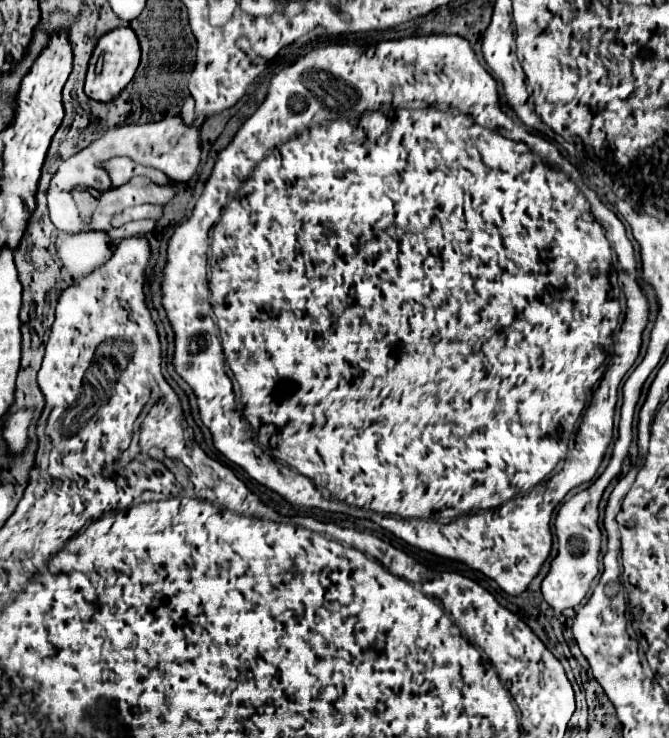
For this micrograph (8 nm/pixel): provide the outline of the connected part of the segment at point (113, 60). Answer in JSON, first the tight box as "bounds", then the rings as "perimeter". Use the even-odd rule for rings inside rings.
{"bounds":[86,27,140,101],"perimeter":[[[118,27],[110,33],[106,33],[98,45],[96,45],[96,51],[94,51],[94,57],[90,61],[90,67],[88,67],[88,75],[86,75],[86,95],[90,99],[96,99],[96,101],[112,101],[120,95],[120,91],[132,81],[136,69],[138,69],[138,63],[140,63],[140,43],[138,43],[138,37],[136,33],[130,29],[130,27]],[[98,57],[102,57],[102,69],[96,69],[96,61]]]}

